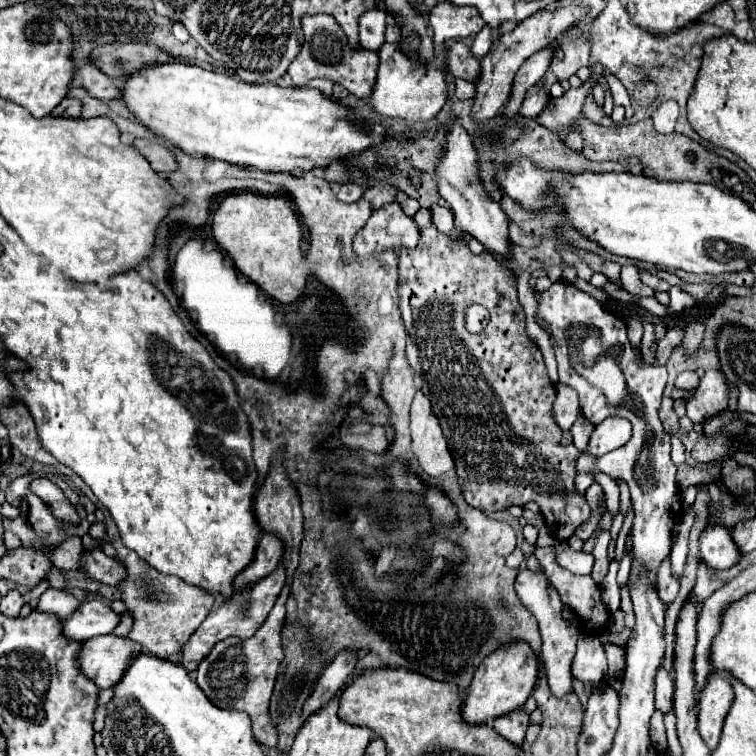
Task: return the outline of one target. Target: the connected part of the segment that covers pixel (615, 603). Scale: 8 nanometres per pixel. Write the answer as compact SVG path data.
M614 558L610 562L610 570L602 582L602 598L604 598L604 604L610 614L614 614L620 608L620 590L618 590L618 580L616 580L618 568L620 568L620 562Z

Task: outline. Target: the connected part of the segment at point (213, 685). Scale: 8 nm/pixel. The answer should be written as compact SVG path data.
M286 586L280 592L280 598L276 600L272 612L268 614L268 620L252 638L232 636L232 638L220 640L194 672L196 684L204 690L210 702L214 702L218 708L224 708L224 710L242 710L252 718L254 738L264 746L276 746L276 730L268 716L268 704L270 704L280 660L284 658L282 646L280 646L280 630L286 618L288 594L290 594L290 588Z

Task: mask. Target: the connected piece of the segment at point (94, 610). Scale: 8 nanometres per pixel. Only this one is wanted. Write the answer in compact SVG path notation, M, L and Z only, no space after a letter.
M90 600L80 604L70 618L64 620L62 634L68 640L88 640L94 636L110 634L118 624L118 614L112 612L106 604L100 600Z

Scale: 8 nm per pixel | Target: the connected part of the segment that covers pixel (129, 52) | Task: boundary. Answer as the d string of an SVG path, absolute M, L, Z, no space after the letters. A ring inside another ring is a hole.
M140 42L100 44L90 54L90 62L94 66L98 66L110 78L126 76L126 74L142 68L148 62L172 62L172 60L188 62L184 58L174 58L172 54L166 54L166 52L158 50L156 46L140 44Z

